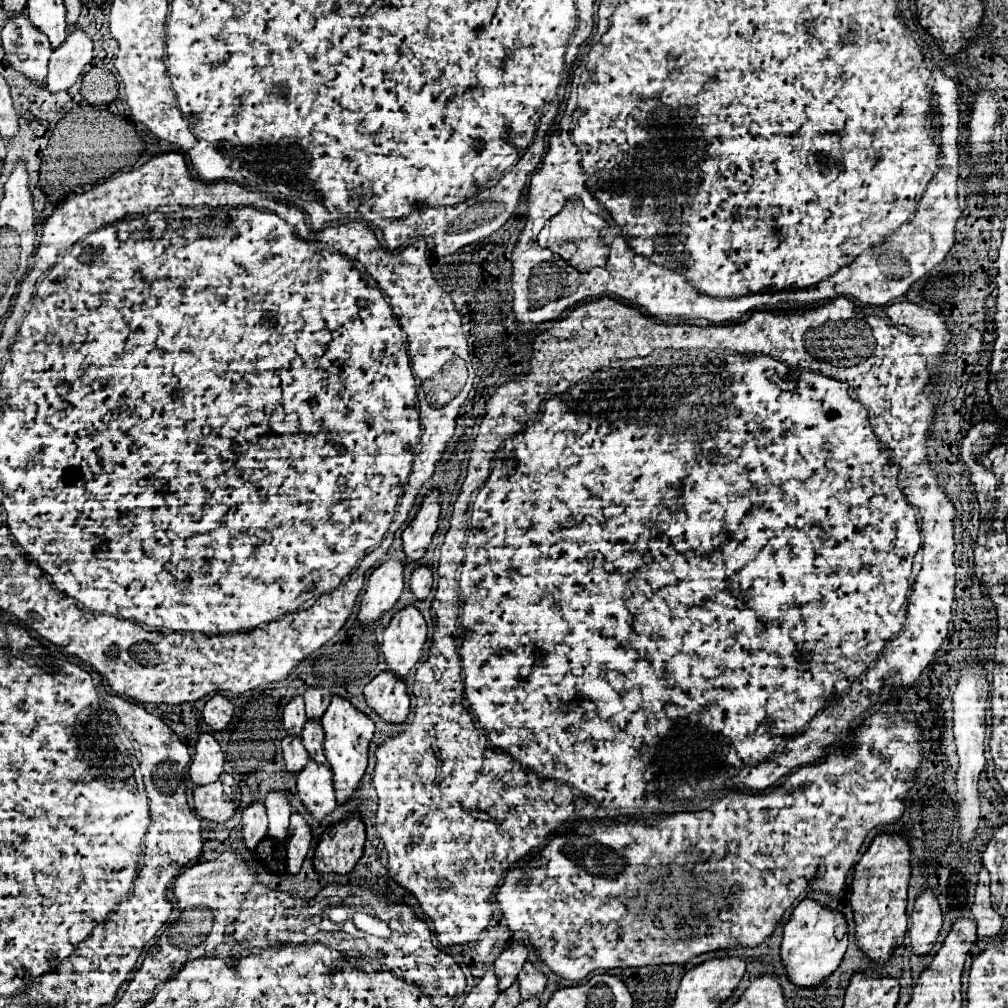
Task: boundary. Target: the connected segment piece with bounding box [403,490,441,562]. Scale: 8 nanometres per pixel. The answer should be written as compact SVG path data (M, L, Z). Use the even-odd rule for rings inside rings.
M431 490L423 498L423 506L415 520L403 530L403 552L407 562L419 562L431 544L431 536L437 530L437 520L441 512L437 498L439 490Z

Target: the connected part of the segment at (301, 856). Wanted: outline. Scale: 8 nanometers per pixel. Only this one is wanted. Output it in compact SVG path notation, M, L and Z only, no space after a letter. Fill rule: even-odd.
M291 814L291 826L287 834L287 872L297 874L311 846L311 828L301 814Z

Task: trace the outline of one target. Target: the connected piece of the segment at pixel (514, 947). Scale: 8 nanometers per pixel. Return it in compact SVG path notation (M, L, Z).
M511 944L497 960L495 960L495 974L499 980L499 990L507 990L515 980L521 970L521 966L527 960L527 948L525 944Z

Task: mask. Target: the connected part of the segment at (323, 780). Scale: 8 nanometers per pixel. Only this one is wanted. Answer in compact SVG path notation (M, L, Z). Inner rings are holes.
M309 762L303 772L297 774L297 794L315 820L323 820L337 806L335 790L331 786L331 774L327 766Z

